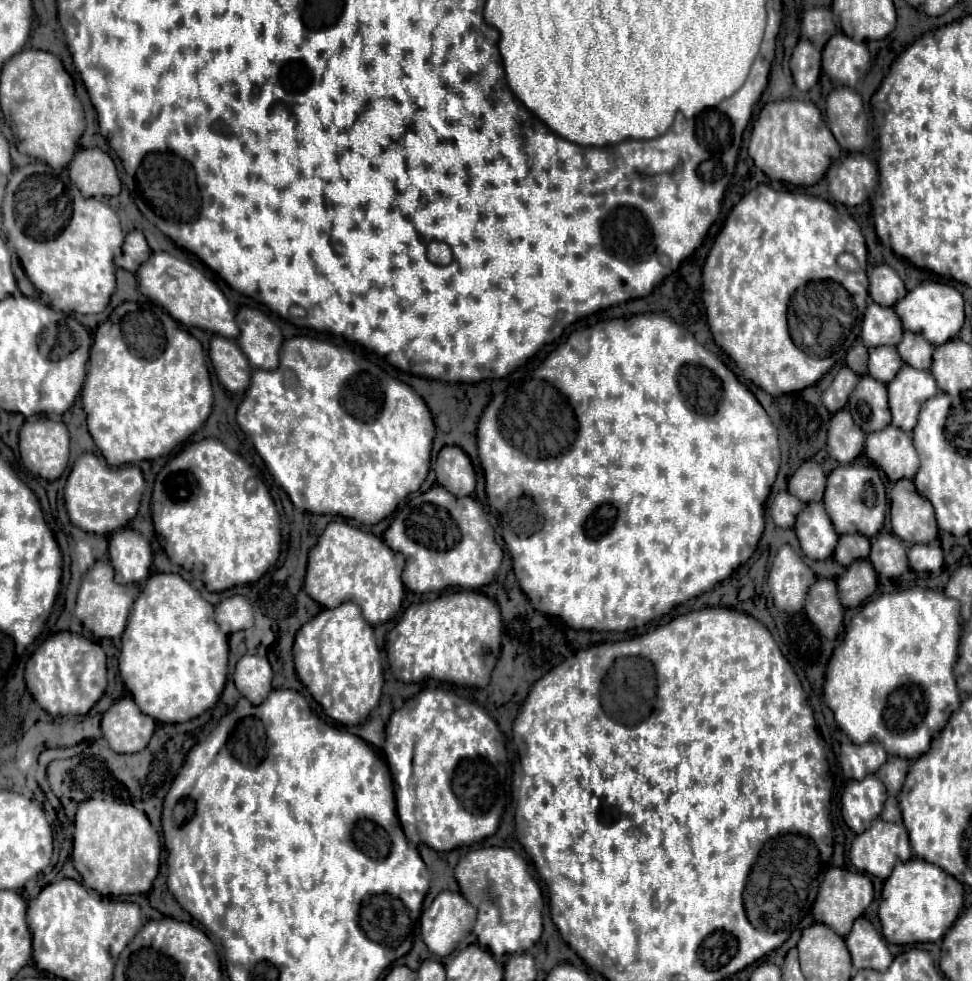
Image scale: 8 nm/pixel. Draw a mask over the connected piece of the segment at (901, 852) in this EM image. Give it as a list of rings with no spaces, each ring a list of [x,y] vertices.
[[[874,819],[872,825],[852,841],[850,847],[852,865],[880,879],[890,877],[896,861],[908,861],[910,857],[912,847],[904,825],[886,823],[882,819]]]

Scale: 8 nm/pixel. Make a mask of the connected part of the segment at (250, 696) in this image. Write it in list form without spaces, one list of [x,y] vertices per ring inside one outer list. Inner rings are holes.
[[[244,655],[236,665],[234,683],[252,705],[260,705],[272,691],[272,667],[268,659]]]

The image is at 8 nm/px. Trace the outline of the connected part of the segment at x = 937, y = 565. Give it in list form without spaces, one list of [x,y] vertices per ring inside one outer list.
[[[912,545],[908,549],[908,563],[914,571],[938,572],[944,566],[943,551],[938,545]]]

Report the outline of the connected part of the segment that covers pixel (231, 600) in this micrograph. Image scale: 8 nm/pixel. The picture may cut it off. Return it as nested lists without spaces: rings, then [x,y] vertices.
[[[232,595],[216,605],[216,623],[226,635],[252,627],[254,623],[252,605],[248,603],[246,597]]]

